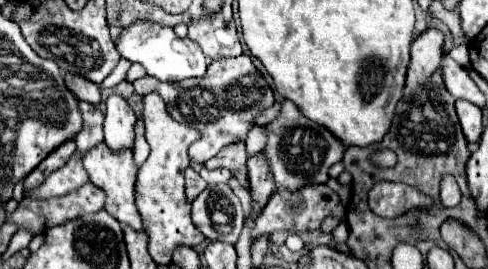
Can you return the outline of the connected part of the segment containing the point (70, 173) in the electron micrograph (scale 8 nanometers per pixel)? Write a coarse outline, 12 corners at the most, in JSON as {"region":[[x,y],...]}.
{"region":[[75,151],[37,189],[31,199],[63,197],[89,183],[81,153]]}

